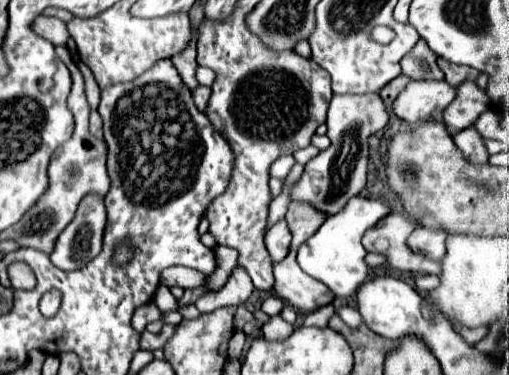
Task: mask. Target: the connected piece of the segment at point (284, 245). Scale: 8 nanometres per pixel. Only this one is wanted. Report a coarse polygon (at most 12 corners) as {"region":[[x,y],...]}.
{"region":[[283,219],[265,231],[273,261],[287,257],[291,231]]}

